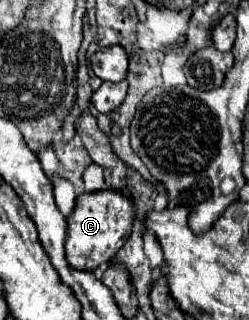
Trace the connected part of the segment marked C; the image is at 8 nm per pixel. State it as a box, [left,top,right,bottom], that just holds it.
[65,189,135,271]

